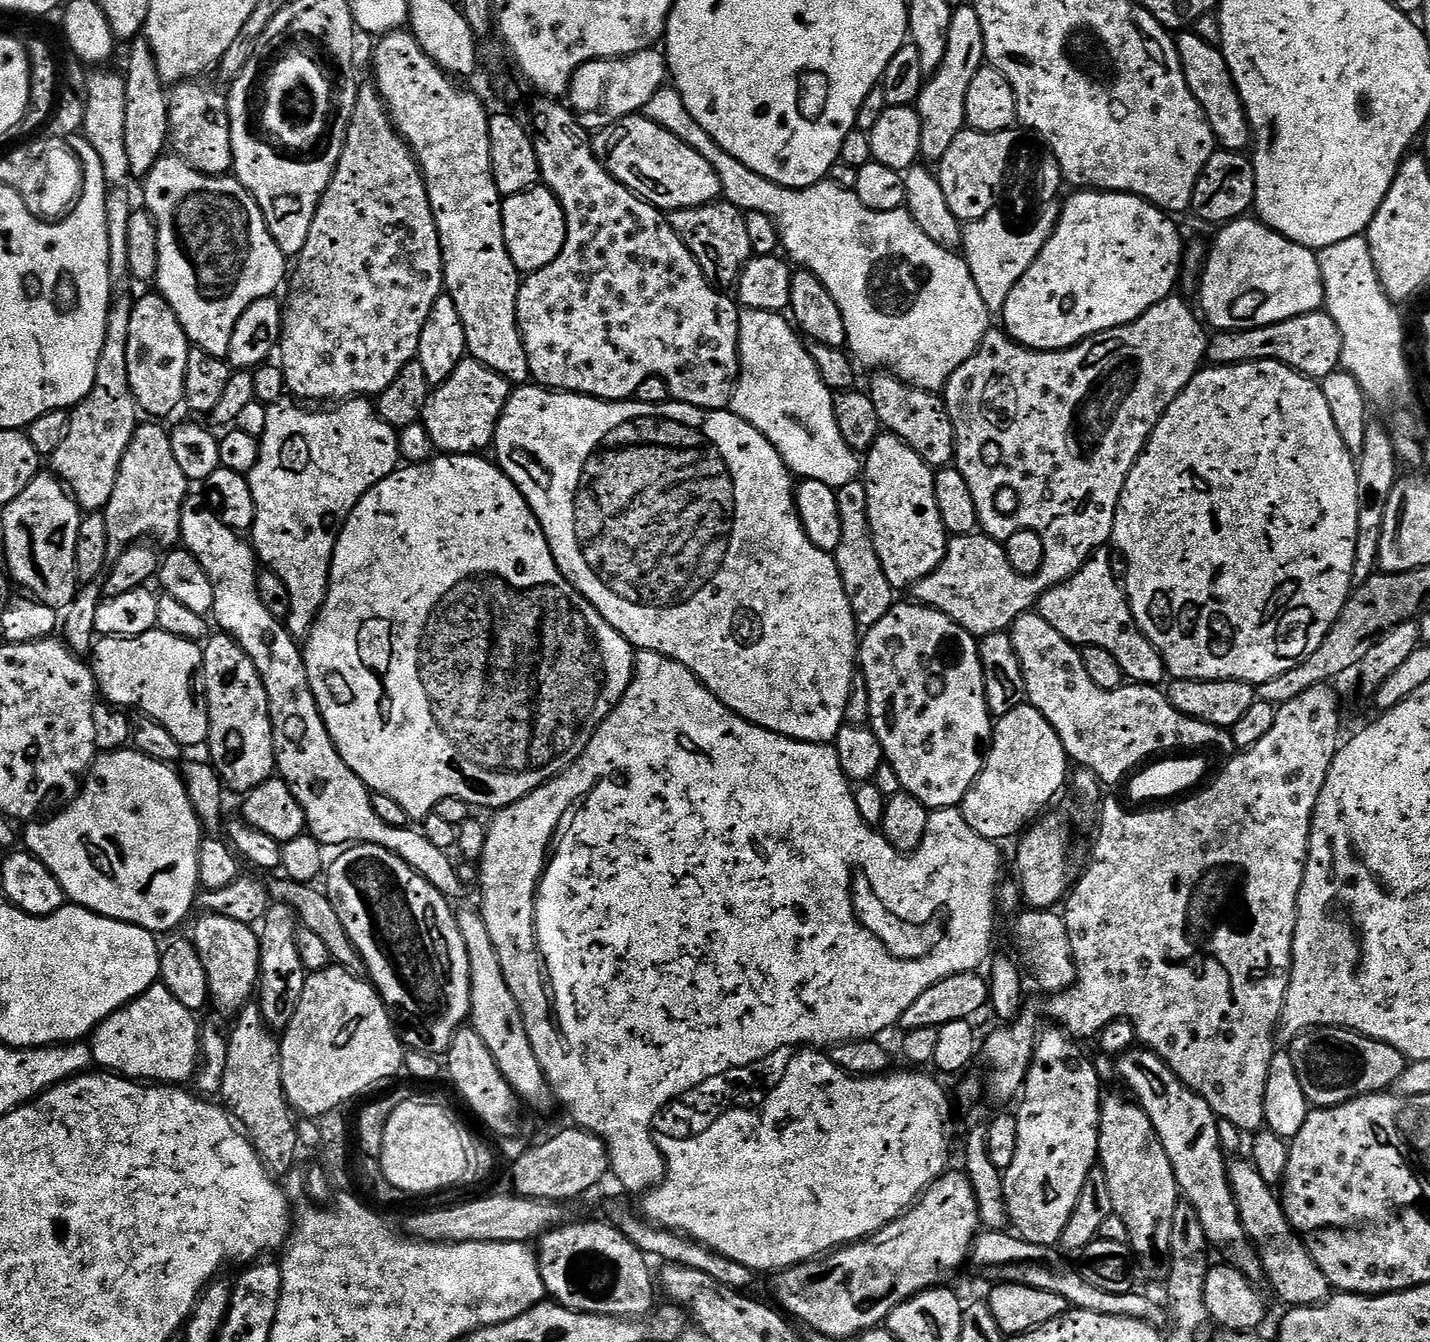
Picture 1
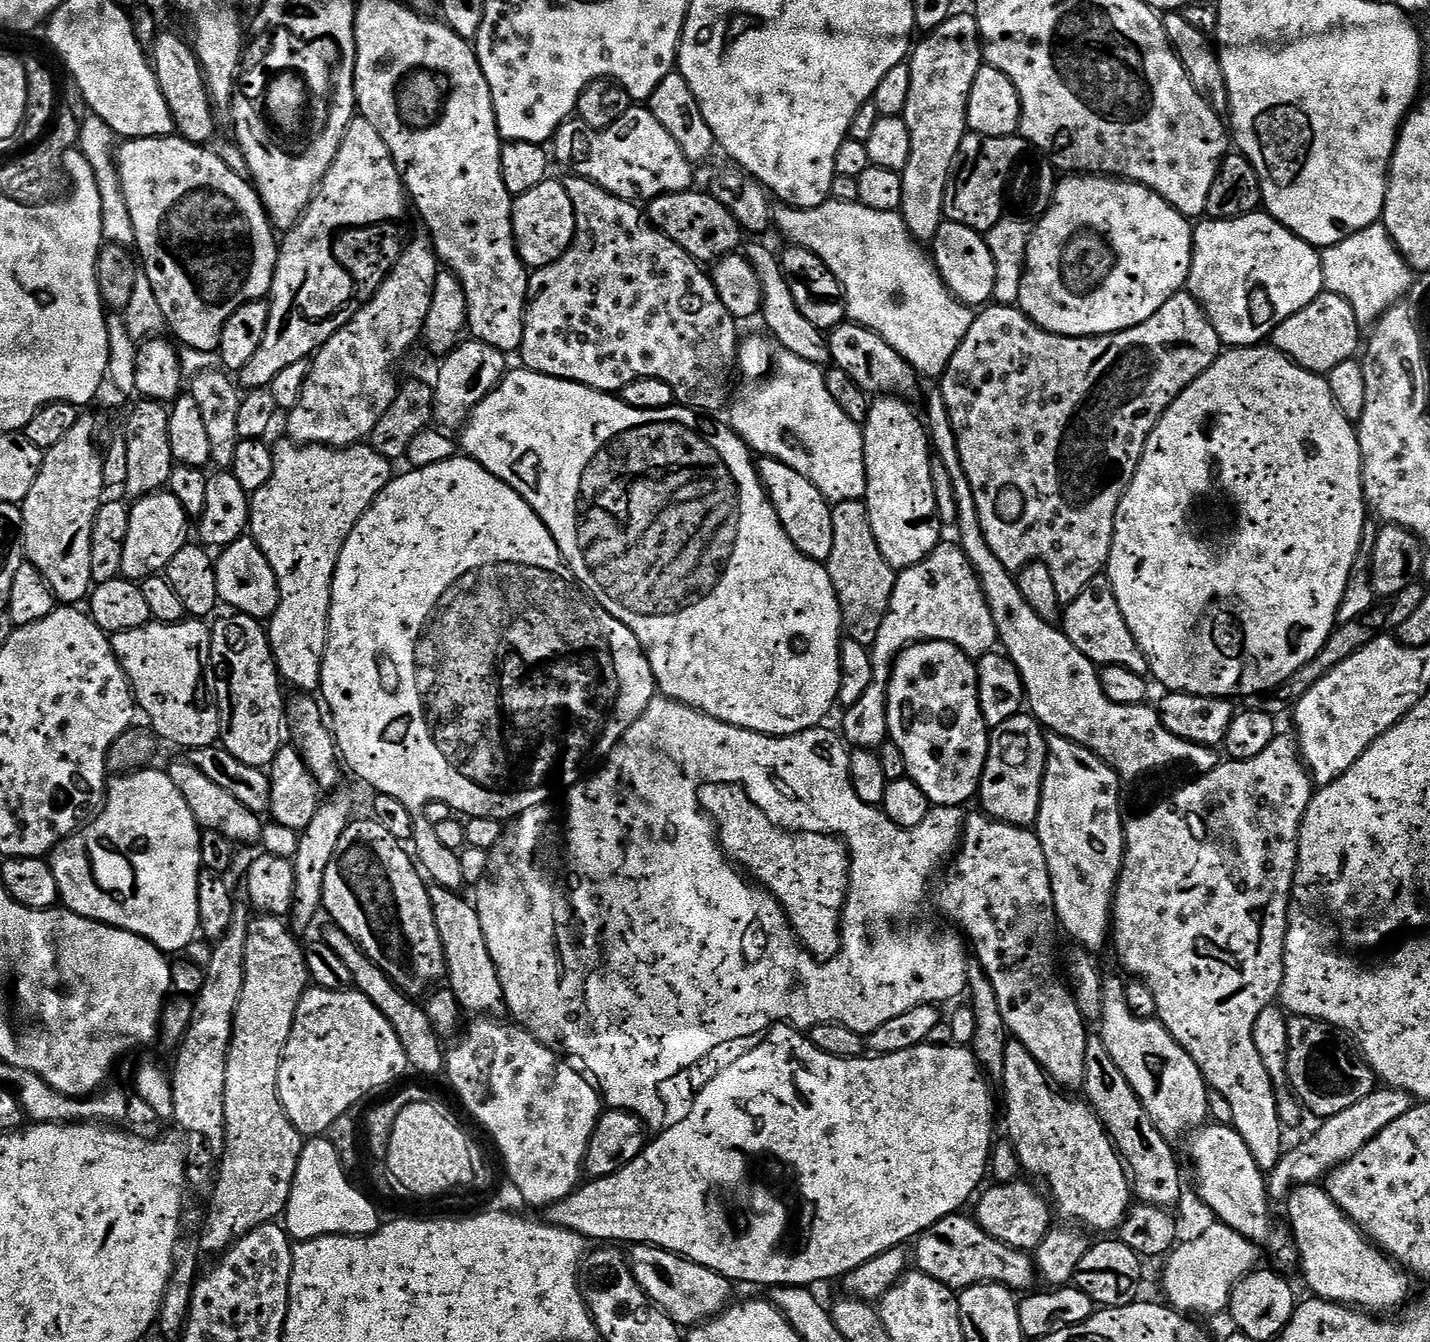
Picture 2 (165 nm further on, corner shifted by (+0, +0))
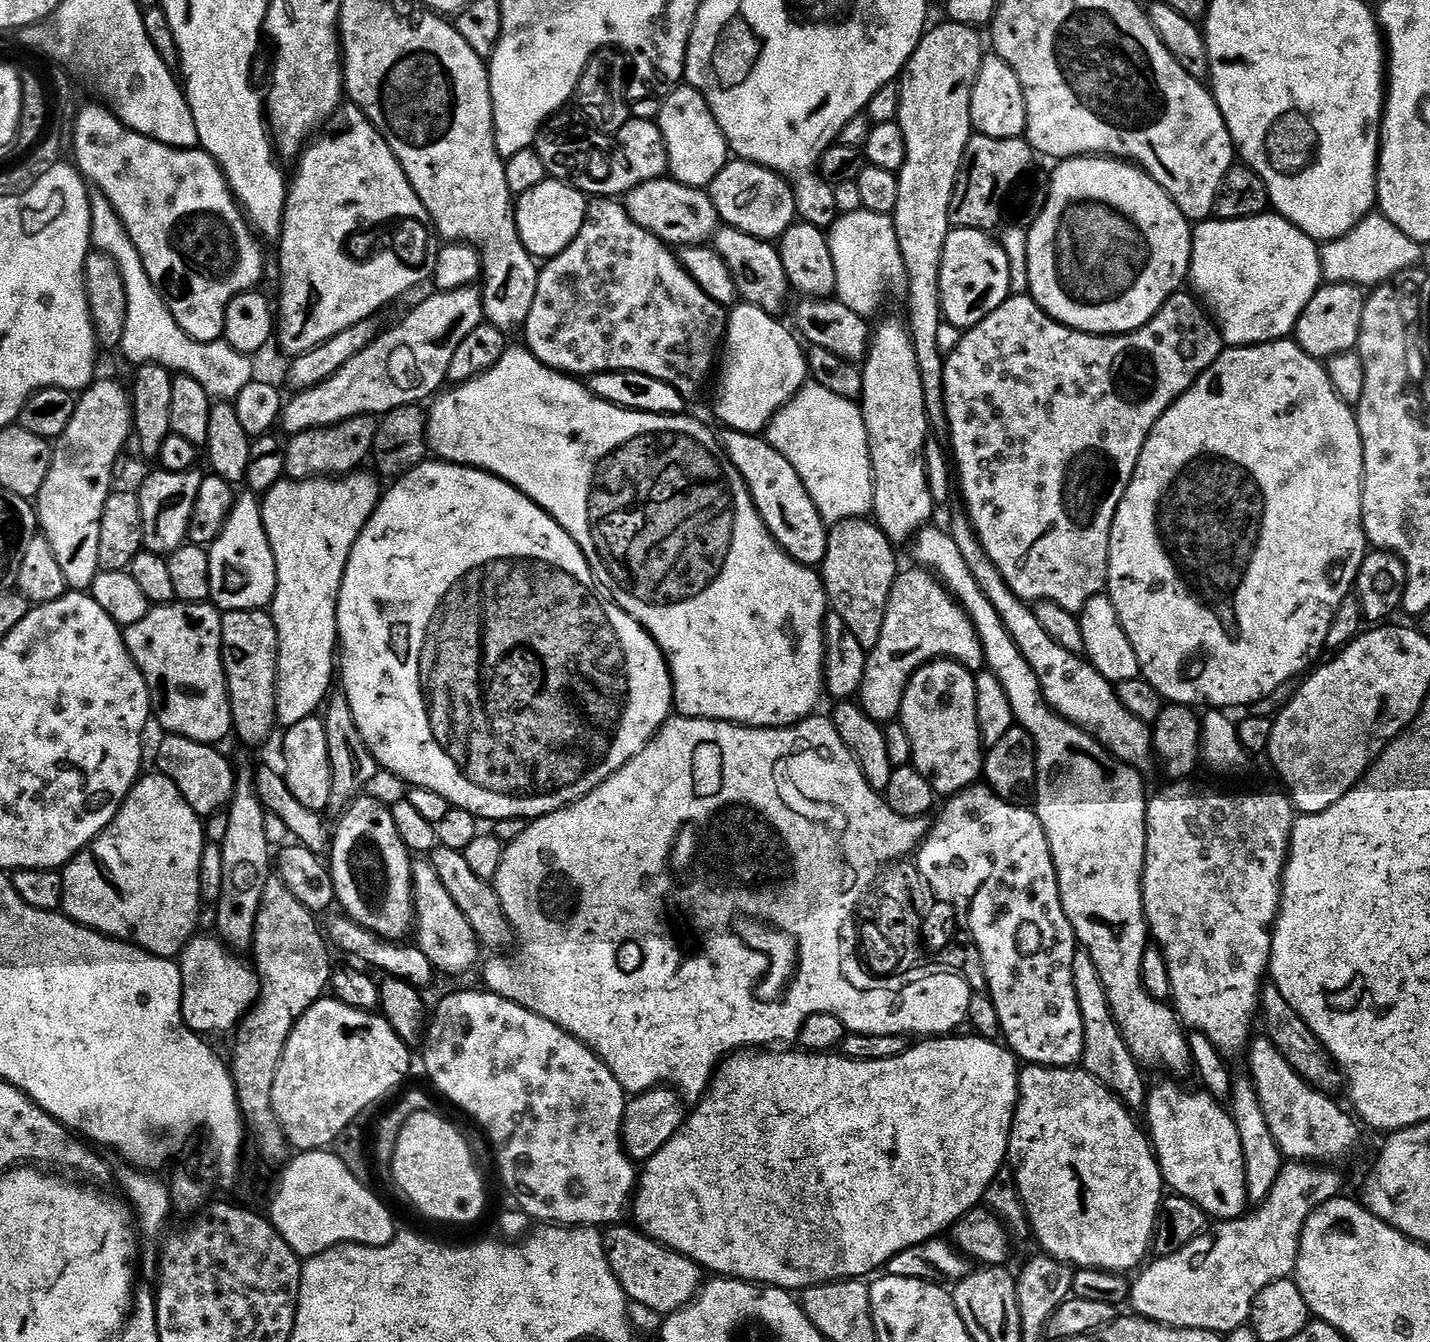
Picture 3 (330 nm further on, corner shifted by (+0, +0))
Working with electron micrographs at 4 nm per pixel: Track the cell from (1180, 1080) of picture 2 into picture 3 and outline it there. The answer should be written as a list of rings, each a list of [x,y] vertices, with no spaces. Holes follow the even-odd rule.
[[[925,526],[916,533],[911,545],[912,556],[917,565],[925,570],[931,570],[936,579],[947,589],[953,600],[963,608],[964,613],[972,619],[978,638],[982,642],[984,663],[987,671],[996,675],[1002,682],[1002,690],[1006,690],[1006,698],[1010,698],[1010,710],[1014,710],[1014,718],[1019,727],[1025,728],[1034,738],[1036,747],[1036,791],[1034,793],[1034,811],[1042,822],[1044,833],[1050,846],[1052,861],[1056,867],[1056,877],[1062,898],[1062,910],[1066,910],[1066,918],[1074,930],[1079,947],[1094,958],[1094,966],[1098,966],[1098,978],[1102,978],[1102,986],[1106,990],[1106,998],[1112,1007],[1112,1016],[1120,1028],[1126,1046],[1132,1051],[1132,1056],[1141,1065],[1157,1064],[1160,1068],[1173,1068],[1180,1072],[1193,1063],[1191,1050],[1188,1049],[1188,1036],[1175,1007],[1171,1003],[1155,1000],[1146,990],[1142,982],[1142,954],[1150,947],[1150,929],[1148,919],[1144,917],[1144,859],[1146,858],[1146,814],[1148,813],[1149,793],[1144,793],[1144,780],[1141,773],[1130,764],[1110,755],[1104,747],[1084,732],[1078,725],[1053,712],[1044,701],[1038,678],[1026,662],[1022,650],[1010,638],[998,610],[982,594],[982,586],[974,582],[974,574],[970,574],[970,566],[966,566],[966,558],[962,558],[962,550],[954,542],[947,531],[940,528]]]

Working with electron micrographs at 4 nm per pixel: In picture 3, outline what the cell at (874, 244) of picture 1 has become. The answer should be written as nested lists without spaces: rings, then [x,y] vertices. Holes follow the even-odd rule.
[[[859,211],[840,214],[830,229],[830,254],[836,271],[835,295],[854,314],[868,318],[876,311],[888,288],[888,276],[903,273],[904,263],[898,246],[896,222],[892,216]]]

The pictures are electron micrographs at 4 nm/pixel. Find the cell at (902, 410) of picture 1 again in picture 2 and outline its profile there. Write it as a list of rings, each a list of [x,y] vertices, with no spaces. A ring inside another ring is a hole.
[[[845,322],[831,329],[827,333],[830,354],[832,355],[832,364],[835,367],[846,370],[858,386],[869,394],[879,394],[880,396],[898,396],[901,398],[912,398],[916,392],[916,380],[918,373],[874,330],[864,328],[860,324]]]

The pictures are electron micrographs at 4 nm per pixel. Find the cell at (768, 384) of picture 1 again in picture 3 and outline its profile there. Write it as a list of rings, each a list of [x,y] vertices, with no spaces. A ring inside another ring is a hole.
[[[808,382],[769,421],[766,439],[802,478],[806,494],[818,506],[825,525],[858,520],[872,512],[874,480],[863,407],[857,401],[838,398],[826,386]]]

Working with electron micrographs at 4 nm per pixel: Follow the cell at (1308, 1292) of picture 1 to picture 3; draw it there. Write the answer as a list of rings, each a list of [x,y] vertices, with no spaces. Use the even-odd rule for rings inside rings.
[[[1164,1080],[1149,1087],[1147,1112],[1146,1128],[1165,1185],[1175,1195],[1202,1206],[1213,1221],[1244,1216],[1249,1207],[1244,1155],[1231,1111],[1208,1091],[1180,1092],[1174,1081]]]

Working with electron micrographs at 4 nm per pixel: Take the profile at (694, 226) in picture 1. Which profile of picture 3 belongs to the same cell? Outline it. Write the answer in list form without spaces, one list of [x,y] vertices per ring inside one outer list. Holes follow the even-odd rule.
[[[671,178],[642,182],[622,200],[624,209],[642,230],[650,230],[669,246],[704,246],[716,235],[722,221],[712,197],[702,188],[691,188]]]

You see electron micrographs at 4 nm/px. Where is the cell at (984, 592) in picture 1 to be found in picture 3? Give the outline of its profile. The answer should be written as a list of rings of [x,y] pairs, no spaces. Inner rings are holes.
[[[912,566],[909,572],[901,571],[897,575],[890,590],[890,602],[886,606],[878,646],[868,652],[866,674],[858,693],[860,709],[881,726],[895,721],[913,674],[923,664],[941,658],[954,660],[973,674],[985,667],[982,642],[972,619],[931,571]]]

